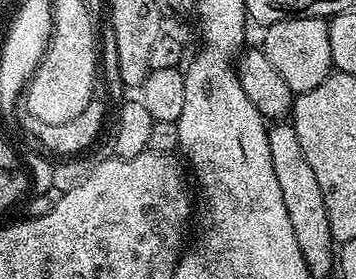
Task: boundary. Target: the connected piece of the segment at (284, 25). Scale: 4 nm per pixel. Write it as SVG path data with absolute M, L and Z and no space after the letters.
M285 17L281 21L270 24L263 35L261 49L270 63L277 68L277 73L289 85L293 93L308 91L321 85L325 77L332 74L331 54L329 53L328 20L323 17L305 19L302 17Z

